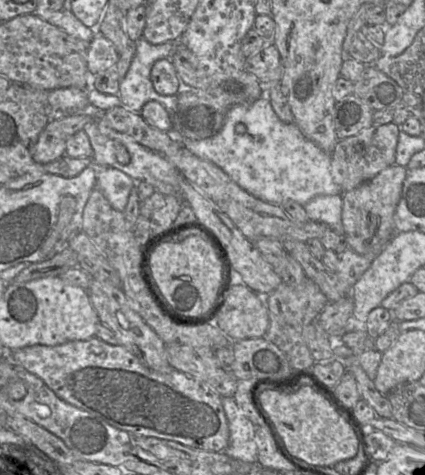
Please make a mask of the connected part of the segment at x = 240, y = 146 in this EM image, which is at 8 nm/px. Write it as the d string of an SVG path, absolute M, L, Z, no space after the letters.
M265 95L252 104L230 107L221 129L213 136L180 140L185 149L221 168L262 201L280 206L287 201L305 205L317 196L342 196L342 189L331 174L330 154L308 140L295 123L282 122Z

